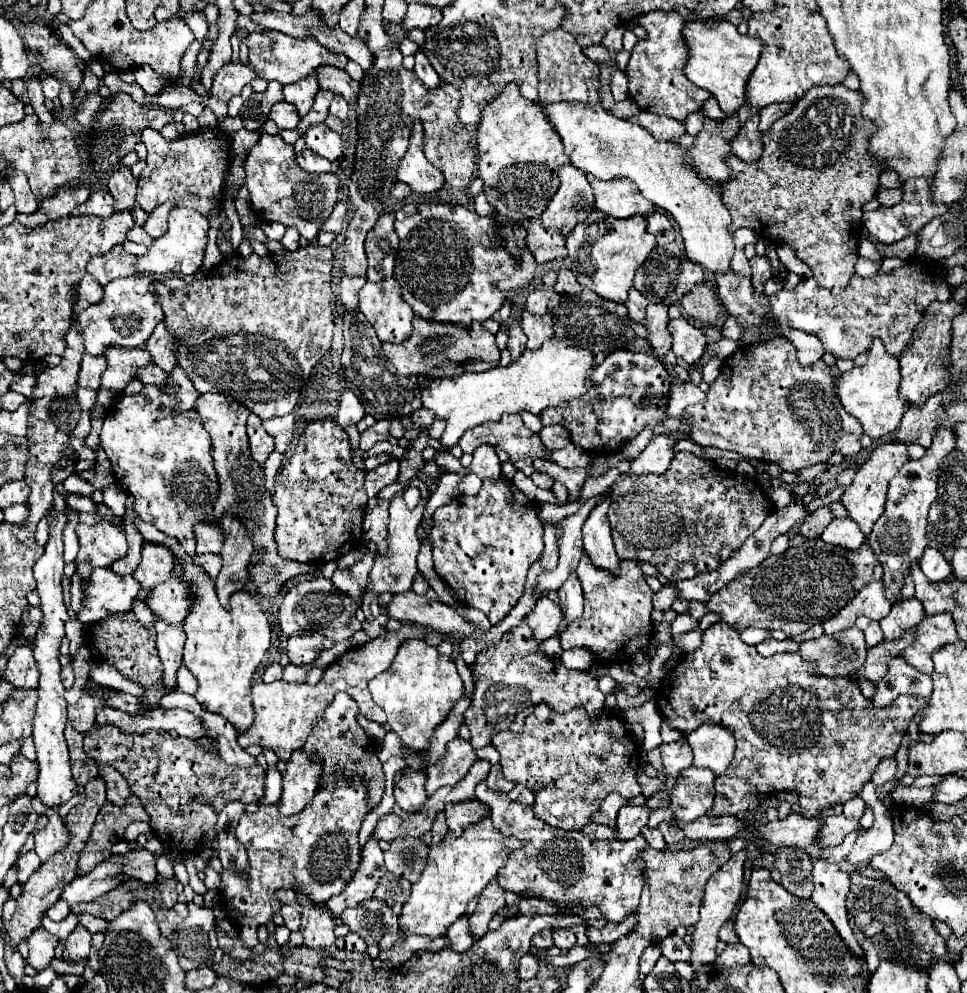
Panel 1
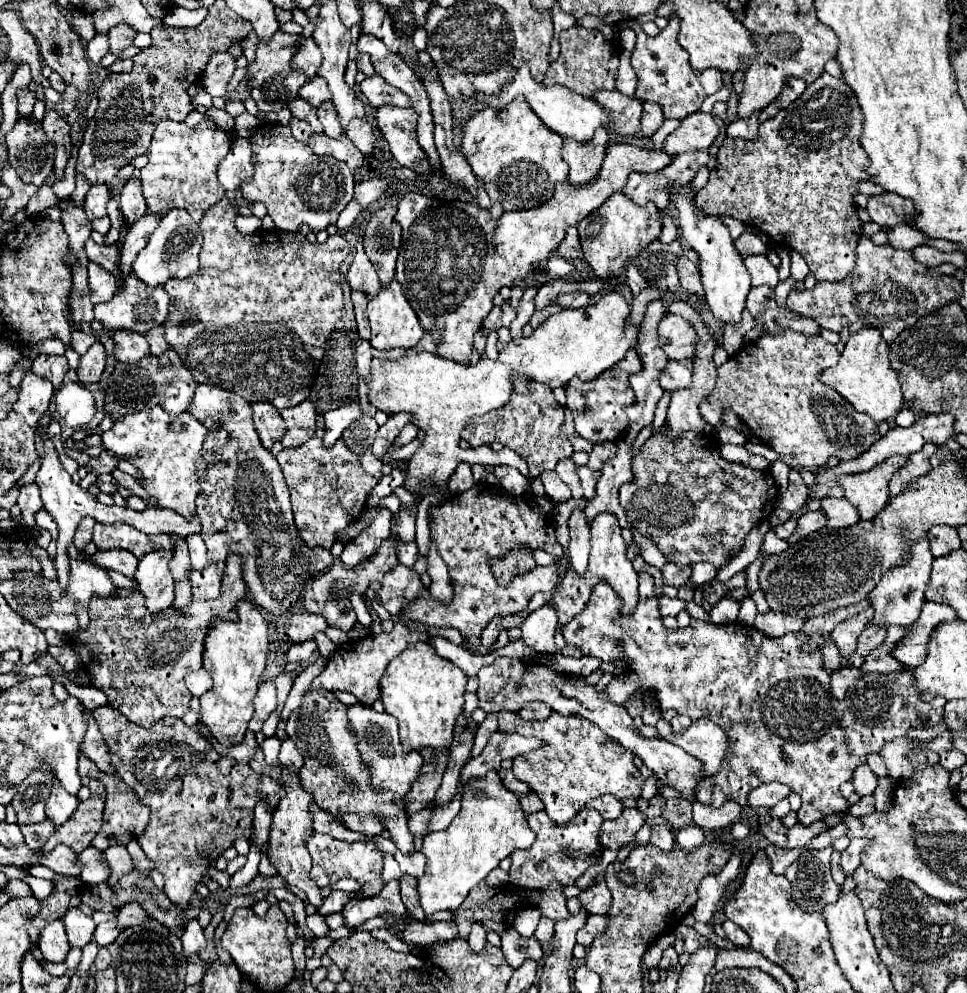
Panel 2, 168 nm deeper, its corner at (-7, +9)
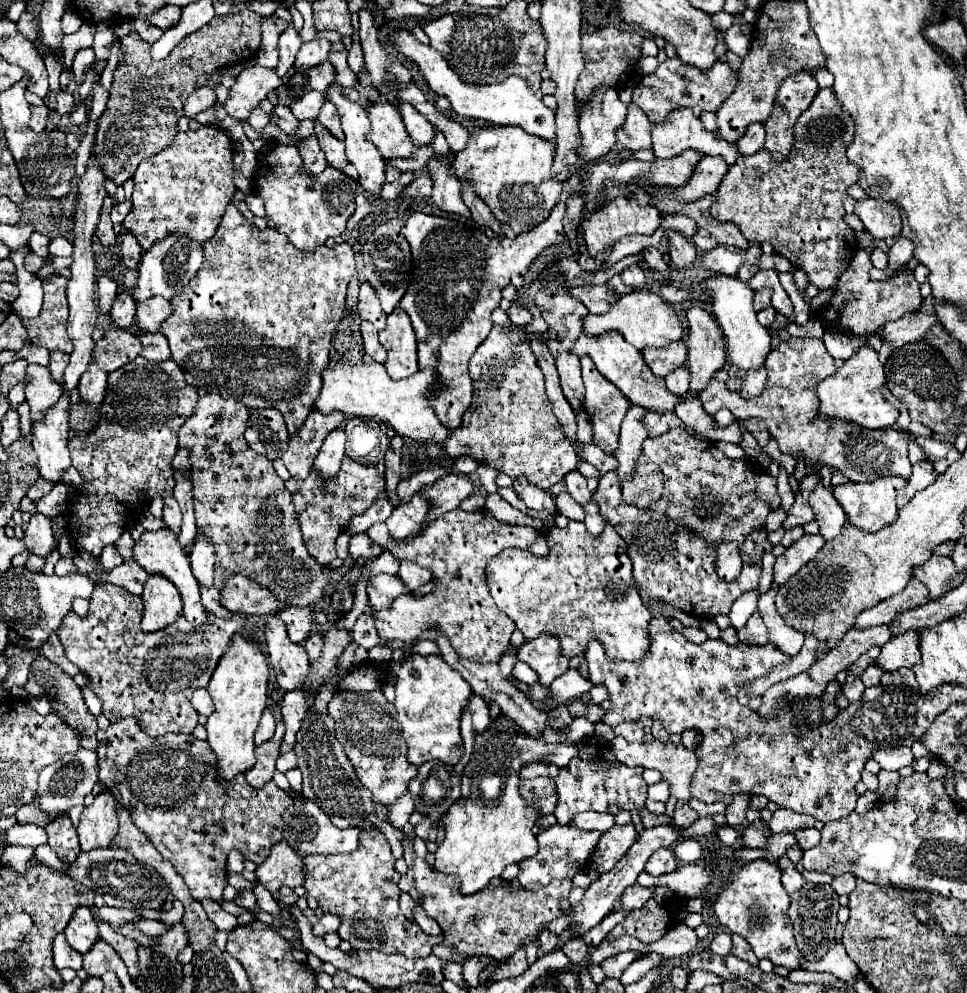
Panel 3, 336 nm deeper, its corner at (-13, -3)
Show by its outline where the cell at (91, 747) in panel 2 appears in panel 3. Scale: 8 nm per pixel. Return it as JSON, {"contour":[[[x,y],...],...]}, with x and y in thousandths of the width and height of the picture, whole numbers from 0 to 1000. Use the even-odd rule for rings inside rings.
{"contour":[[[40,660],[34,668],[32,668],[32,676],[30,676],[30,686],[26,688],[24,692],[30,700],[49,700],[55,704],[55,716],[59,716],[75,734],[80,734],[84,738],[84,750],[88,754],[94,754],[98,756],[100,754],[100,742],[98,742],[98,736],[100,736],[100,726],[98,722],[92,718],[88,706],[86,706],[86,700],[84,700],[84,694],[82,690],[69,680],[65,678],[57,668],[53,668],[47,660]]]}

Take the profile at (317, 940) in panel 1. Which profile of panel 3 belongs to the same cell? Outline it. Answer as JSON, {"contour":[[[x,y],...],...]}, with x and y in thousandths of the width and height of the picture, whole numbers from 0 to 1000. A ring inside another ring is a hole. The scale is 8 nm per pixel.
{"contour":[[[289,847],[282,851],[276,867],[266,873],[264,881],[278,897],[286,897],[293,891],[309,893],[313,891],[313,863],[297,847]]]}

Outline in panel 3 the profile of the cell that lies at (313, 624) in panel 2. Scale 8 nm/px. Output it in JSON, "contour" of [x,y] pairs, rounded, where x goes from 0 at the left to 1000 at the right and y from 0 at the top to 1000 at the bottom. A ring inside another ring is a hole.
{"contour":[[[299,611],[299,613],[293,613],[293,617],[289,617],[289,621],[295,625],[299,644],[303,648],[311,650],[322,641],[322,637],[324,637],[324,621],[322,621],[320,611]]]}

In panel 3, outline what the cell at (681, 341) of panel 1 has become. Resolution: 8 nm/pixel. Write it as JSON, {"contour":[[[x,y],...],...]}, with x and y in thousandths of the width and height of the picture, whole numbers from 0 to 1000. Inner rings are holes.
{"contour":[[[698,343],[690,349],[684,349],[684,351],[669,349],[663,355],[665,355],[665,362],[669,364],[671,372],[679,380],[688,380],[688,378],[696,376],[698,372],[706,370],[708,364],[710,364],[710,351],[708,351],[706,343]]]}

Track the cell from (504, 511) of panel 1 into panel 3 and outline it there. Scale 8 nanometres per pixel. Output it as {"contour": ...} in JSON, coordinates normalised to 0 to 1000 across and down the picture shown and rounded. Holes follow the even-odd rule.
{"contour":[[[471,513],[444,527],[433,539],[423,541],[421,545],[404,545],[398,527],[388,527],[380,533],[380,539],[388,547],[408,557],[413,565],[423,563],[433,571],[446,573],[448,585],[452,587],[448,599],[415,599],[411,605],[406,605],[404,613],[388,617],[388,631],[396,648],[404,644],[427,646],[440,633],[452,633],[462,639],[464,648],[479,664],[491,668],[514,668],[522,660],[528,648],[528,637],[533,635],[533,625],[528,625],[512,611],[512,605],[504,593],[502,571],[508,561],[524,551],[535,551],[555,560],[564,560],[568,555],[564,535],[555,535],[545,529],[522,529],[502,513],[489,517]]]}

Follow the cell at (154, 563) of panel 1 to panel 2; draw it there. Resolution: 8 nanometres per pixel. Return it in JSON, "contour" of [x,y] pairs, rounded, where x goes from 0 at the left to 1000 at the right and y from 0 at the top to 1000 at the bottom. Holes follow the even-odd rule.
{"contour":[[[156,555],[142,571],[140,585],[150,601],[150,611],[156,617],[166,617],[179,609],[179,581],[175,575],[177,555]]]}

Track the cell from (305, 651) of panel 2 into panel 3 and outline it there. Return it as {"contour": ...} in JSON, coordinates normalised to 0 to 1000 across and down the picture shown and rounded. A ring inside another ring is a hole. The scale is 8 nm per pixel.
{"contour":[[[324,637],[324,641],[320,641],[315,646],[315,656],[317,656],[317,662],[322,668],[332,662],[332,654],[334,654],[334,641],[330,637]]]}

